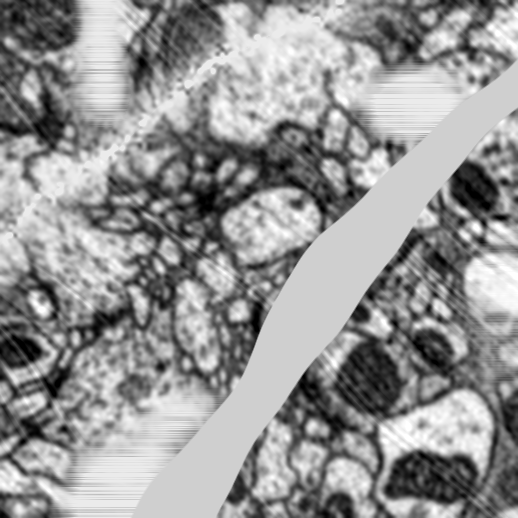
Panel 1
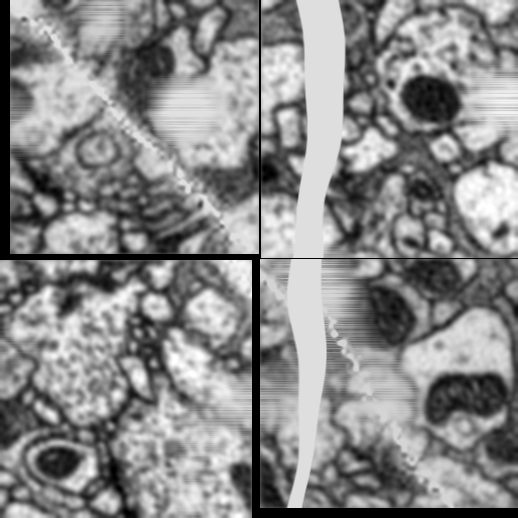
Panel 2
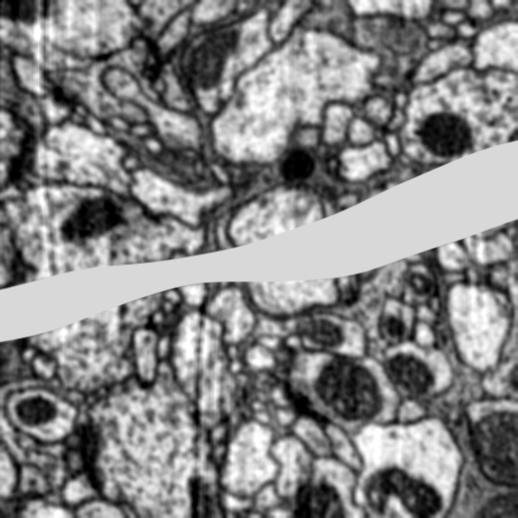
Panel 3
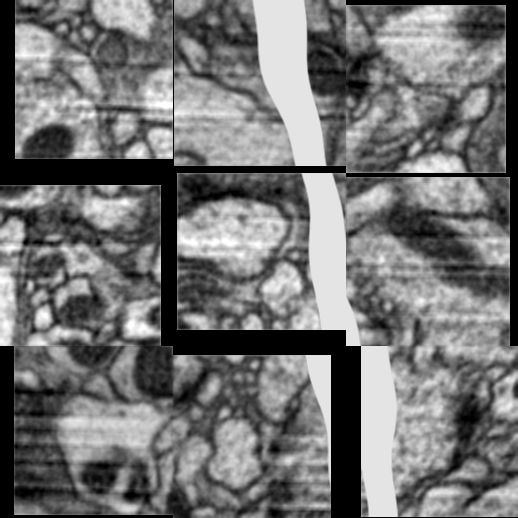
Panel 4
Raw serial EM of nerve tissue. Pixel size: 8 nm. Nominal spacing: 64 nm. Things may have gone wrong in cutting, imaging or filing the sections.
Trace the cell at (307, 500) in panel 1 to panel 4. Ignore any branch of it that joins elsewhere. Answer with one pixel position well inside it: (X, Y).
(222, 500)

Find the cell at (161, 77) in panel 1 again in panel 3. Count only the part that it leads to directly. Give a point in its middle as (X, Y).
(176, 98)

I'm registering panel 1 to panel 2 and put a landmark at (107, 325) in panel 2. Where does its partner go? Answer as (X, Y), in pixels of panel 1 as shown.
(118, 255)

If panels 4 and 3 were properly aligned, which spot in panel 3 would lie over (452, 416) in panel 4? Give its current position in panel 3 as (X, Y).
(107, 440)

